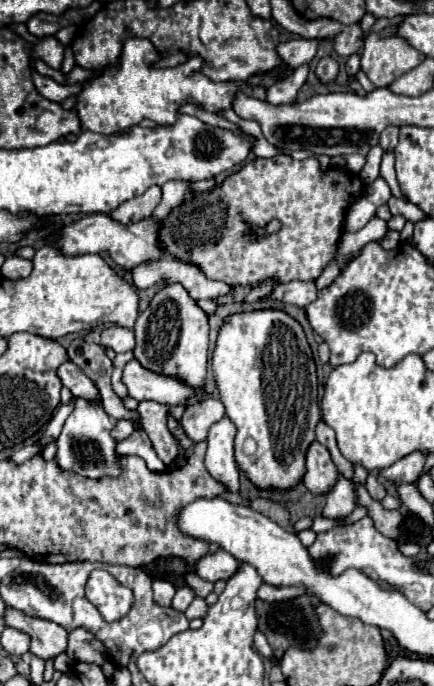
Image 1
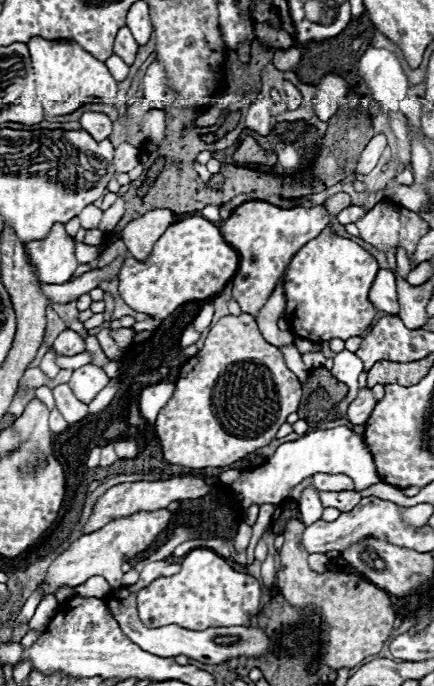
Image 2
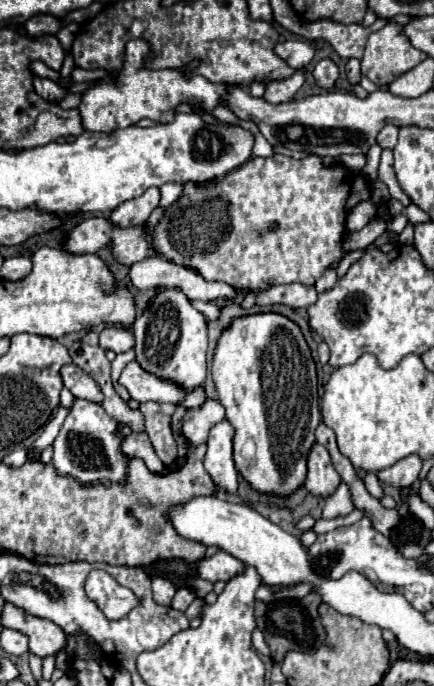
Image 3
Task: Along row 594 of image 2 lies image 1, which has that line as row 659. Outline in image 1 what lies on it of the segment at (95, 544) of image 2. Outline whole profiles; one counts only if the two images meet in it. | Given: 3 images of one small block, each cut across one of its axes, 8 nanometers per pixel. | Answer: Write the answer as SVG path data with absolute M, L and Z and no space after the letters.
M6 606L4 624L26 632L30 636L30 652L42 660L56 658L66 650L68 632L50 620L26 616L20 610Z

